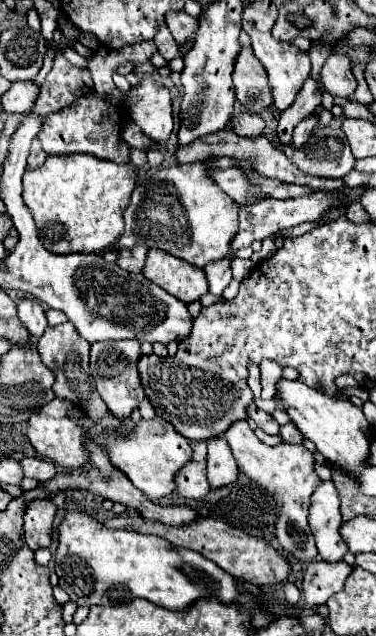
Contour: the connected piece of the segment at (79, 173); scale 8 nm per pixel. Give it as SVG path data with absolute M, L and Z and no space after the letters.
M63 154L47 156L39 168L27 168L23 174L25 204L37 224L41 244L53 254L75 254L75 252L103 252L111 246L123 230L123 212L131 200L135 188L135 172L131 166L121 166L109 160L93 158L91 154Z

